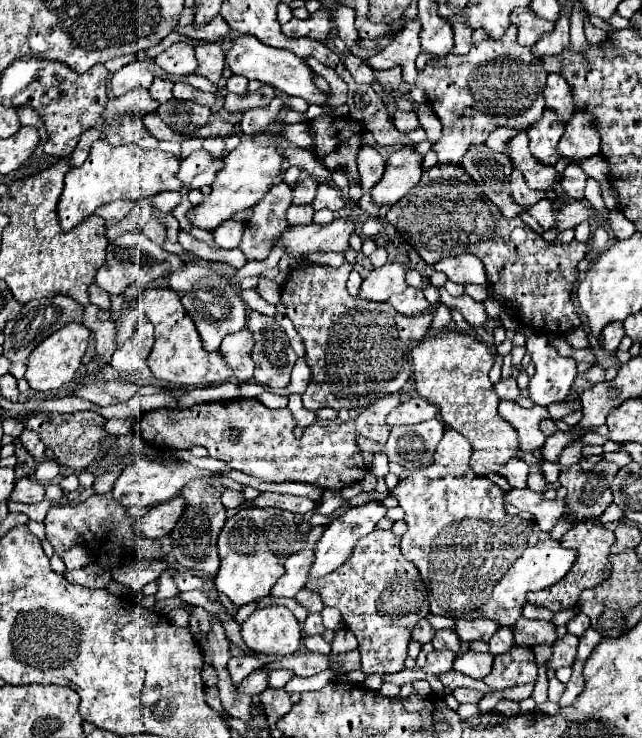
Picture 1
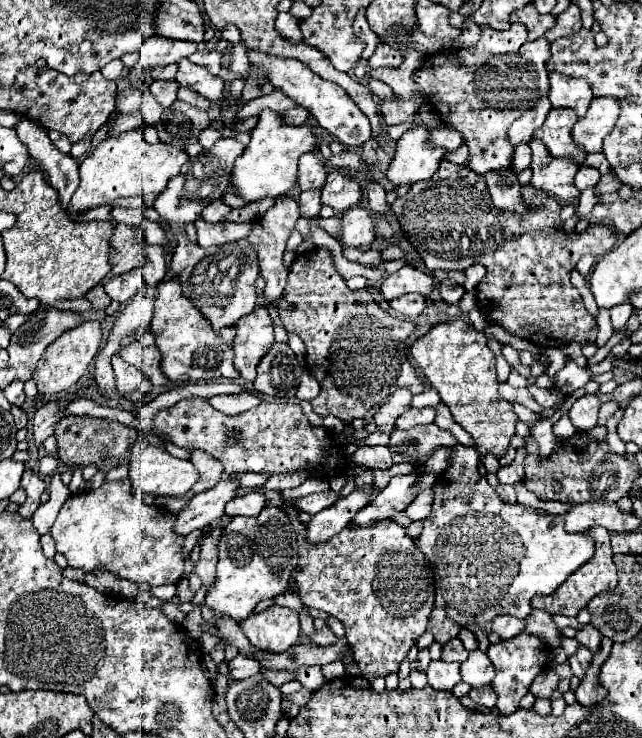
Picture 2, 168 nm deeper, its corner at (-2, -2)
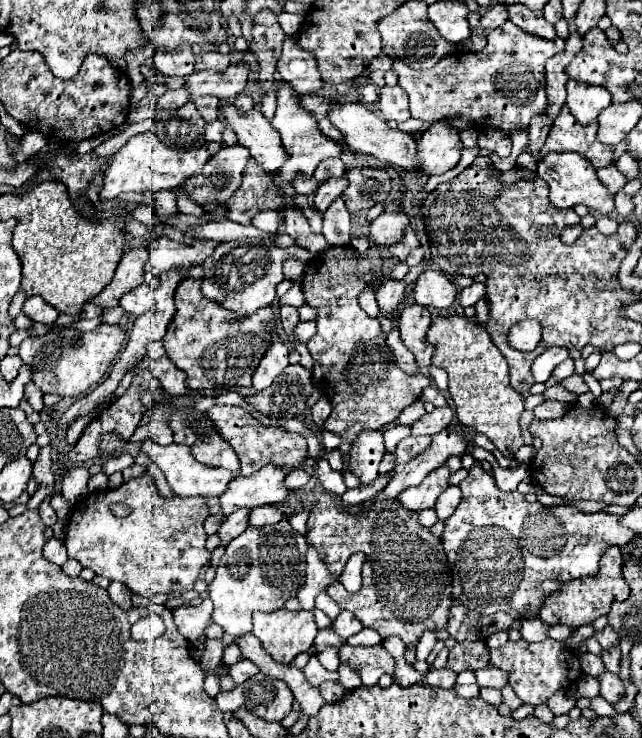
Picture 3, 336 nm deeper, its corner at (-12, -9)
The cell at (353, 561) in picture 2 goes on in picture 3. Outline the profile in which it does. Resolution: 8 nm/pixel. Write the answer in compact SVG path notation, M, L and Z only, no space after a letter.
M322 491L316 499L310 517L308 517L308 543L316 547L318 553L324 553L324 563L330 573L340 575L346 561L354 553L364 553L366 561L362 567L362 587L356 593L348 593L342 583L332 583L326 591L328 595L346 611L354 613L364 627L370 627L380 633L380 637L398 635L406 647L416 645L424 631L436 631L446 627L448 609L452 605L452 571L444 555L440 537L432 535L430 529L418 523L418 513L404 511L396 499L372 499L360 507L344 507L340 495Z

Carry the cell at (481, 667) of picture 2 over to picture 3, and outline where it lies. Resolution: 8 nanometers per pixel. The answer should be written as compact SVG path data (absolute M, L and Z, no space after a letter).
M486 667L486 669L480 669L476 671L476 677L478 677L478 685L480 687L494 687L494 689L502 689L506 683L508 683L508 675L496 667Z

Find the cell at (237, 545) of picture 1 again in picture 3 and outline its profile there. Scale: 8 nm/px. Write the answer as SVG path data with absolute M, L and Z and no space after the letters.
M288 519L272 527L248 527L242 535L228 543L216 577L208 585L208 597L214 603L212 621L218 623L224 633L242 637L252 631L252 613L254 611L276 611L300 591L306 579L306 539L292 529Z

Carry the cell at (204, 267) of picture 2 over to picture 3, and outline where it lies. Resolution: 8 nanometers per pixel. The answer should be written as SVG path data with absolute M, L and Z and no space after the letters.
M236 239L220 243L216 251L202 263L204 279L202 293L204 297L218 301L222 307L238 315L252 315L256 309L266 307L276 297L276 285L284 281L282 261L286 259L286 249L276 247L268 239Z

